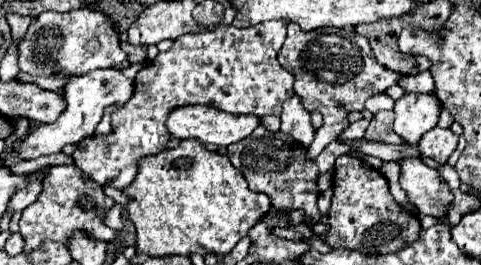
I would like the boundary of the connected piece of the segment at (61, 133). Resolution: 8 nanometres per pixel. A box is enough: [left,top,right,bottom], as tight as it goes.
[18,68,134,160]

